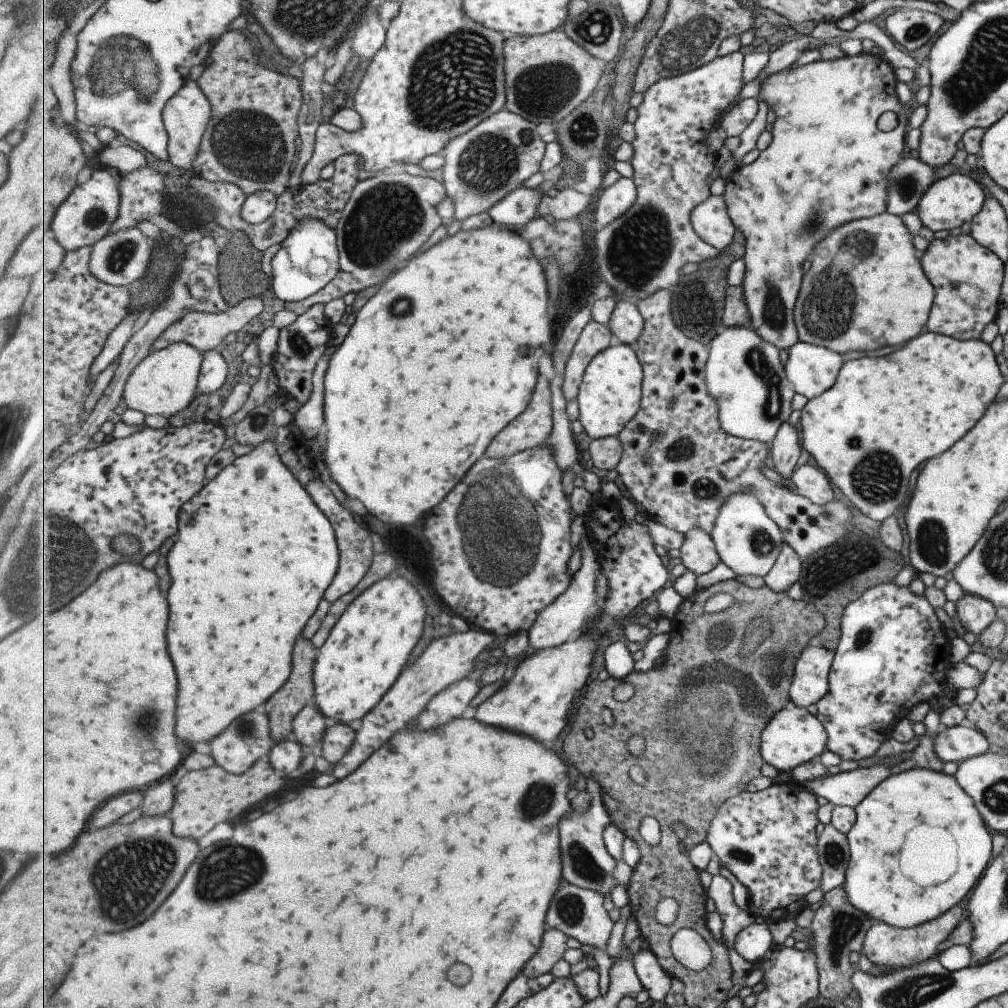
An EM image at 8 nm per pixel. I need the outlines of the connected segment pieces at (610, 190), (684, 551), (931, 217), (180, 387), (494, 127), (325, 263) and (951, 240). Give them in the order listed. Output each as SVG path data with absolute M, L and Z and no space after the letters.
M621 177L603 190L596 205L595 220L603 227L611 224L635 204L637 197L638 188L633 178Z
M693 529L686 534L685 542L680 550L682 563L689 571L701 576L711 572L722 562L716 542L712 535L703 529Z
M953 173L945 178L936 180L917 201L914 212L921 221L933 232L936 230L951 230L961 226L963 222L969 222L974 214L981 208L985 200L985 194L981 191L979 182L970 174Z
M186 342L170 344L167 348L149 353L134 368L125 386L124 400L128 408L166 418L185 410L199 394L203 361L204 354Z
M507 110L495 114L493 118L481 122L481 126L473 128L471 132L455 138L445 148L445 164L442 168L443 180L446 194L455 203L455 216L453 219L465 220L473 214L488 213L499 201L503 200L509 193L522 187L532 176L541 170L541 162L545 156L547 144L537 132L537 126L517 114L511 114Z
M305 219L299 223L282 242L280 251L272 258L272 290L286 303L299 302L323 290L340 272L340 247L335 228L319 219Z
M963 233L929 241L919 259L925 278L934 288L927 330L960 341L979 339L981 330L996 318L999 310L1004 262Z

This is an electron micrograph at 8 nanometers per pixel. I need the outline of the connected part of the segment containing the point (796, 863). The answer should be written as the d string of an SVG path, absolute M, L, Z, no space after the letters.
M774 784L762 791L745 790L725 801L712 822L707 842L720 858L720 862L743 884L750 895L750 909L766 921L791 918L801 912L807 892L819 886L822 868L815 852L815 826L817 826L817 802L813 793L805 792L801 784Z

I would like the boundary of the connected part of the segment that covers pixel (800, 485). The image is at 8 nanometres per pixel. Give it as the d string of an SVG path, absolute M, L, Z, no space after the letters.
M806 464L799 467L792 474L791 479L798 493L817 506L826 505L834 500L828 478L815 465Z

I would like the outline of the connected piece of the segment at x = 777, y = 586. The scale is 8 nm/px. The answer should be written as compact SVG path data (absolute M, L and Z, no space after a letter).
M784 542L781 554L772 572L765 576L765 584L776 593L787 593L801 576L801 561L799 553Z

